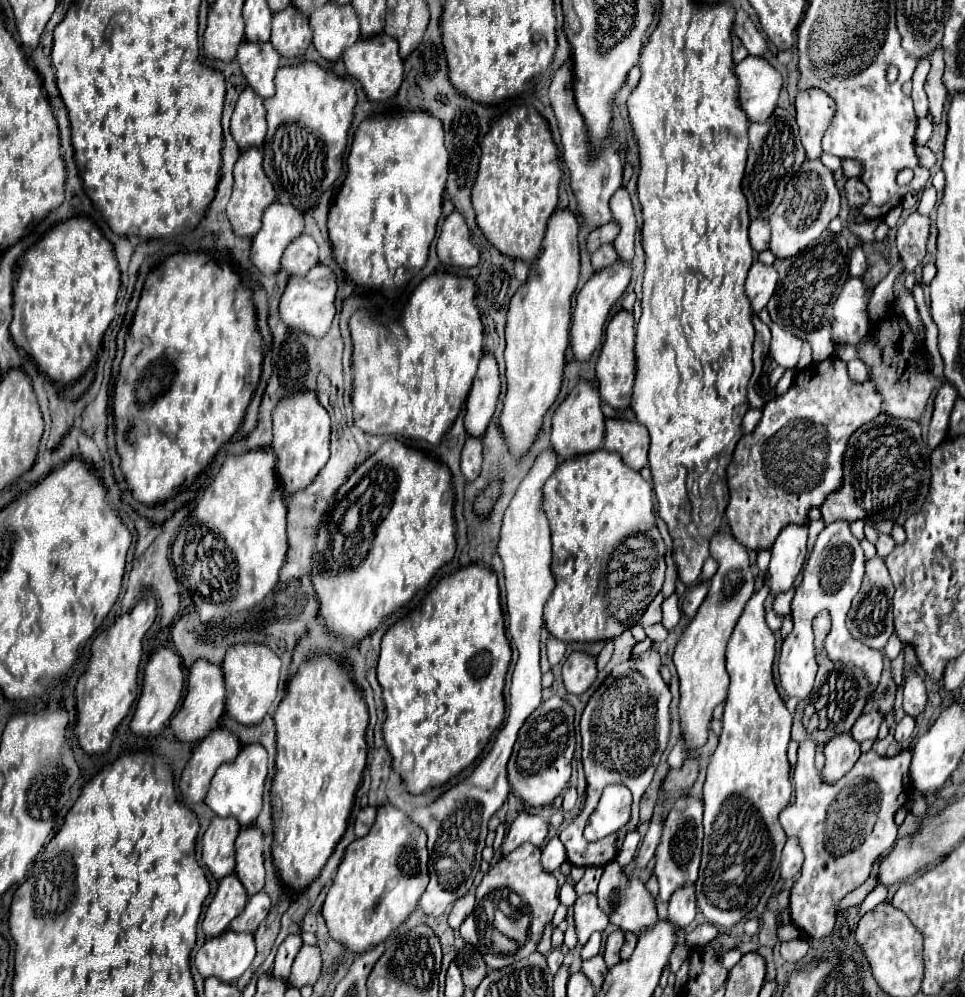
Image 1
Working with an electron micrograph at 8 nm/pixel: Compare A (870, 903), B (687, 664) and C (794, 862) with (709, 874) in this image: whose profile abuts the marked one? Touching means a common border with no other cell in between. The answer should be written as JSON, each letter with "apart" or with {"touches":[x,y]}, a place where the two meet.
{"A":"apart","B":{"touches":[728,644]},"C":{"touches":[781,854]}}

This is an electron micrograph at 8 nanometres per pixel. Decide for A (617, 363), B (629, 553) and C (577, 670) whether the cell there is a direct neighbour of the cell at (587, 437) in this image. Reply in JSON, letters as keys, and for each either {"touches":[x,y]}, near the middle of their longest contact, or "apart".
{"A":{"touches":[599,392]},"B":{"touches":[581,453]},"C":"apart"}

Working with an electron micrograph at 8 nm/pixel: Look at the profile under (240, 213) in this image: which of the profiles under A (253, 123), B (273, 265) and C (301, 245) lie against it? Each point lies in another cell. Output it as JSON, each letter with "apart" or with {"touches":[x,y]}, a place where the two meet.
{"A":{"touches":[250,146]},"B":{"touches":[261,217]},"C":"apart"}

